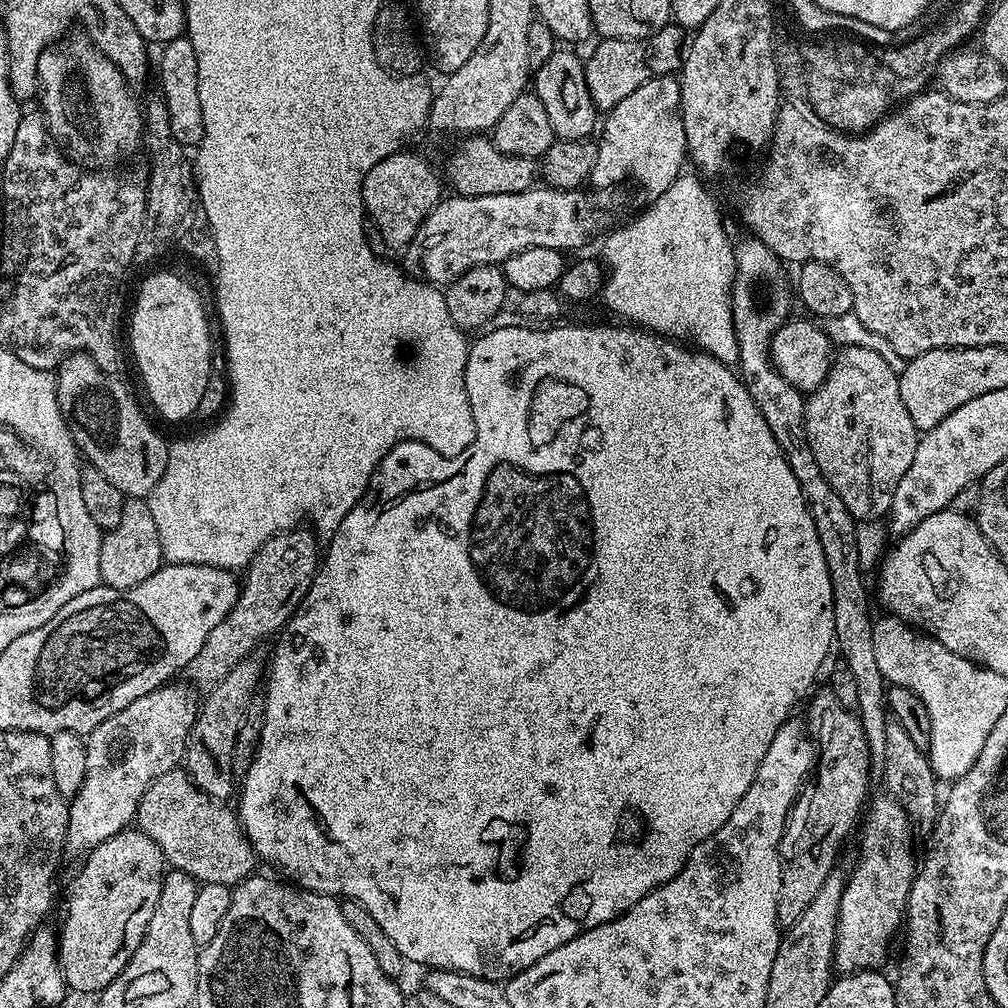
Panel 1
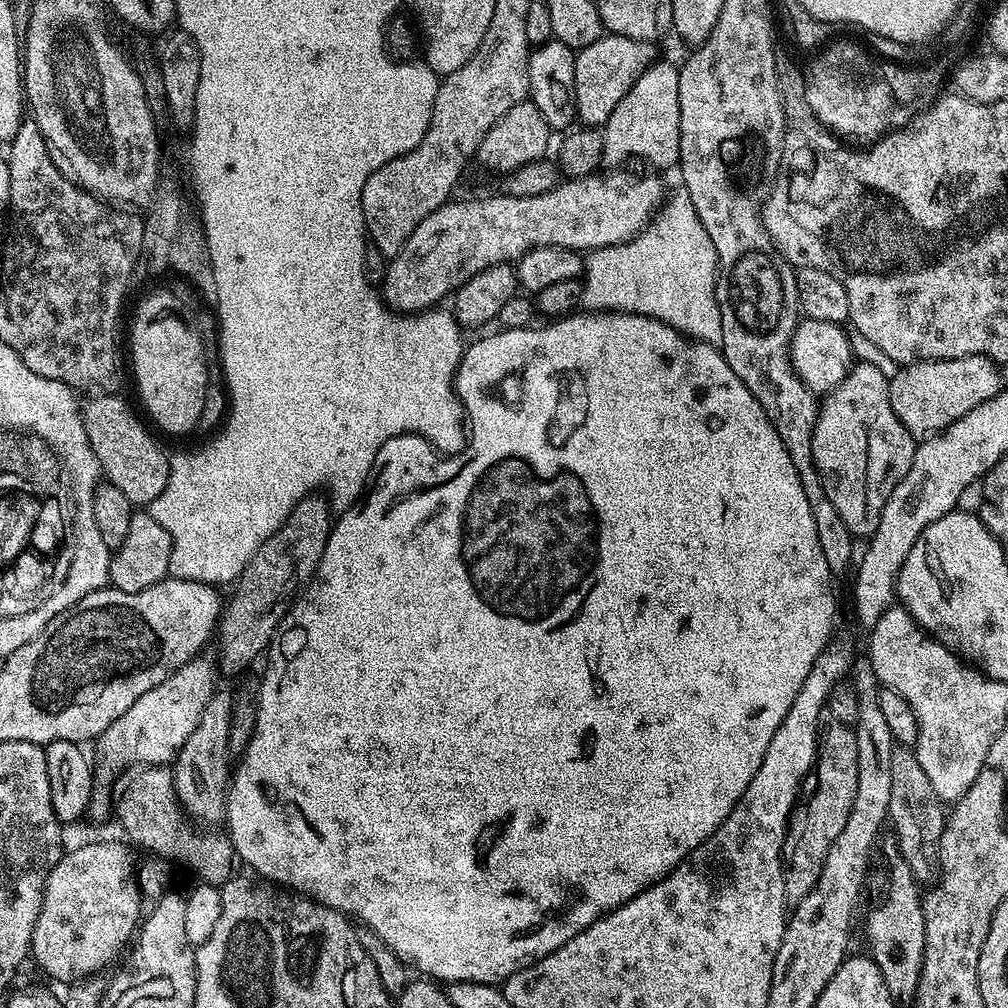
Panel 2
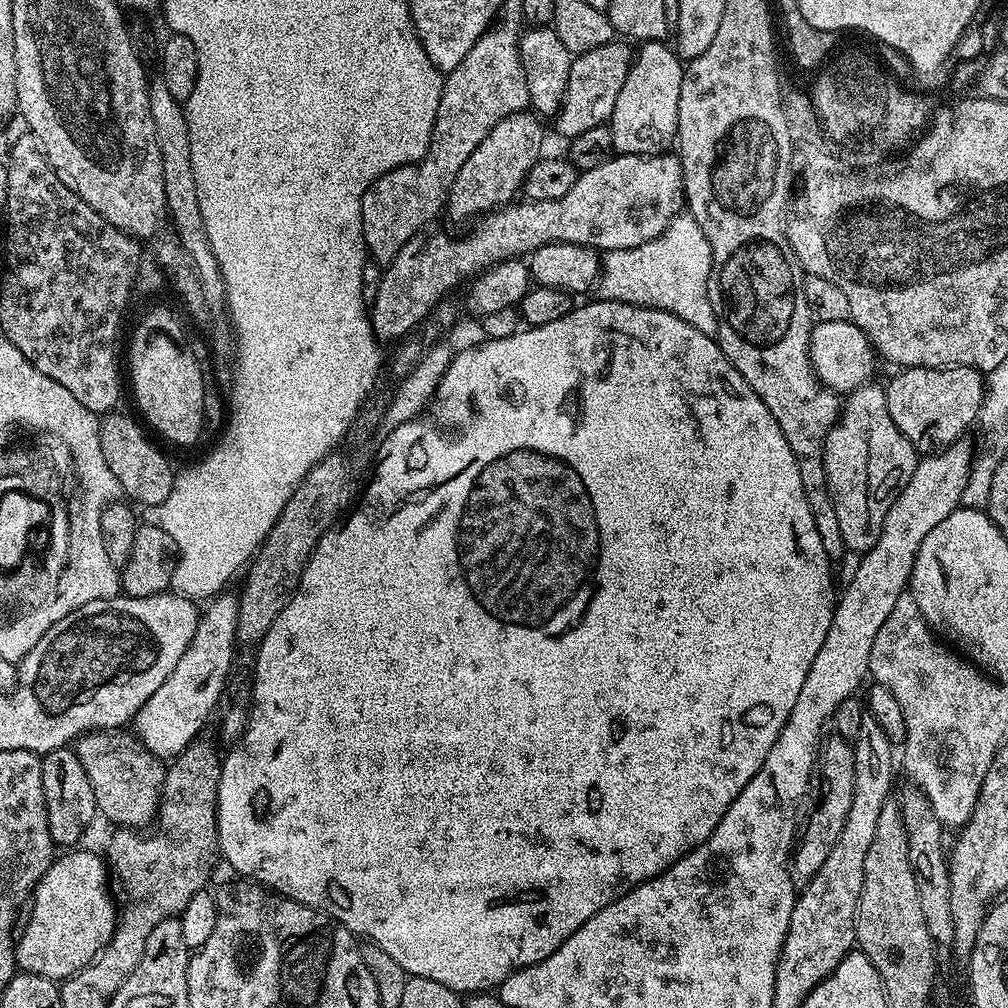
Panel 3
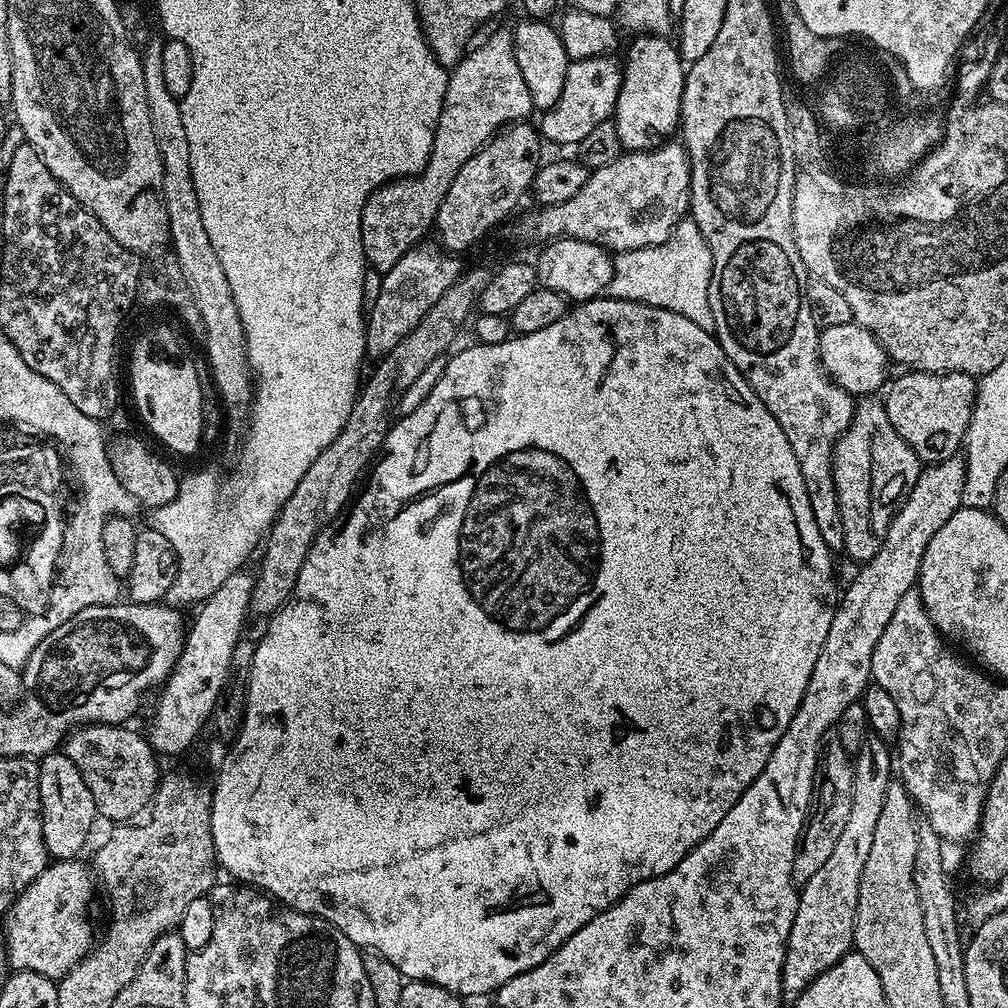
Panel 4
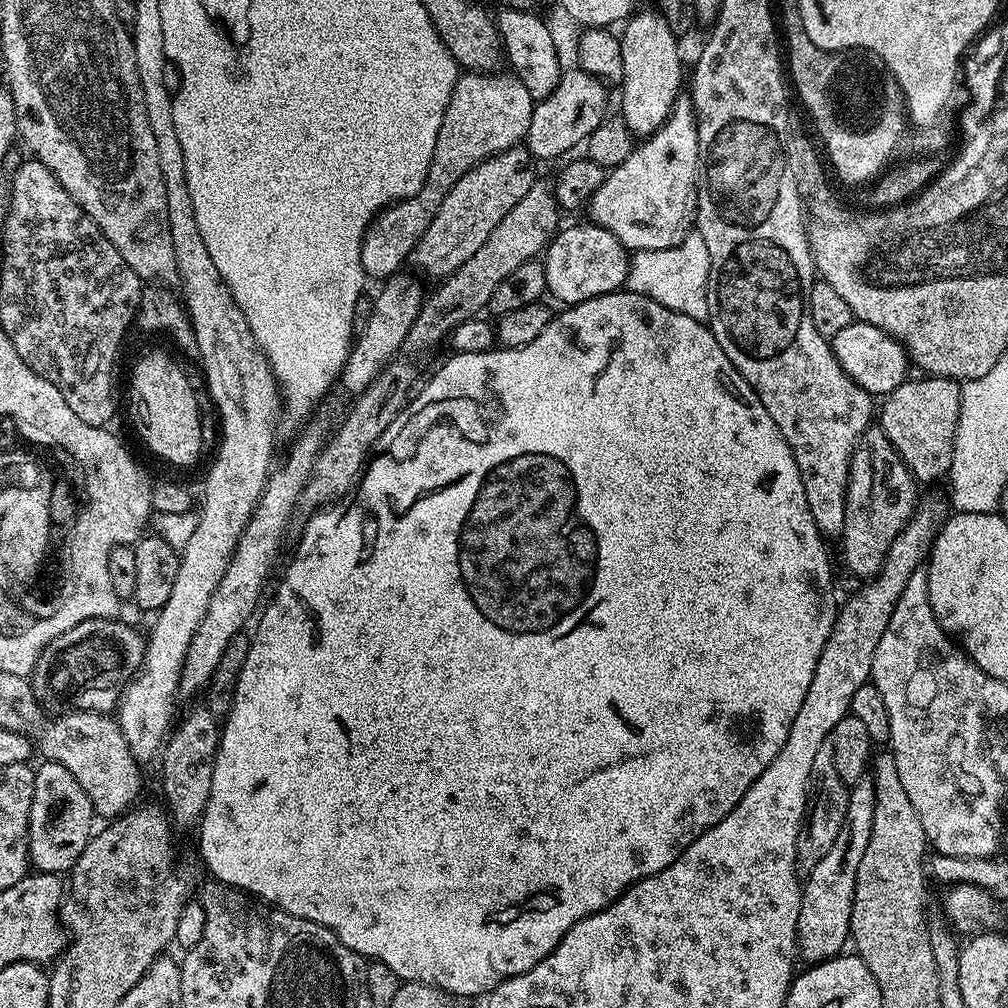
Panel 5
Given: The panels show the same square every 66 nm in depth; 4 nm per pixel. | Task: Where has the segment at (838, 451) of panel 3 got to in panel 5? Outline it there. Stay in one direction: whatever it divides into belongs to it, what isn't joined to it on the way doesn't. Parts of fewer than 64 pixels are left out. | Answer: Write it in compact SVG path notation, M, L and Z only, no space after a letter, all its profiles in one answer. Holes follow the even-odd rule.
M878 426L869 427L852 450L846 494L846 526L842 537L844 564L859 578L877 576L890 546L918 507L918 481Z

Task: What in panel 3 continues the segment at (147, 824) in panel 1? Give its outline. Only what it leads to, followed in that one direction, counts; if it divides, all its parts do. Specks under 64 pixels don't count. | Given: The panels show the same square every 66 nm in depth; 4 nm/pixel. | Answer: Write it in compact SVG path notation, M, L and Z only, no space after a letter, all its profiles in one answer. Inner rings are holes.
M120 730L93 732L75 741L74 751L81 760L82 766L85 767L86 777L89 778L89 784L93 787L97 813L101 817L104 815L110 823L116 824L112 826L119 826L124 830L140 830L143 829L143 824L148 824L151 820L153 823L157 819L166 764L156 753L145 750L139 740L131 735L123 736L124 734Z

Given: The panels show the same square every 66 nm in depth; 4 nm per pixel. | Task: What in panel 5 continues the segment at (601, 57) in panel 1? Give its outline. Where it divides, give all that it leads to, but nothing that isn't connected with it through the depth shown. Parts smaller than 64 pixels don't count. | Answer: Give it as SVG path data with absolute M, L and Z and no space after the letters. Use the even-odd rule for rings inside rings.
M579 66L561 71L558 86L546 98L535 101L526 147L537 161L552 160L587 141L588 135L606 118L608 92L605 81Z

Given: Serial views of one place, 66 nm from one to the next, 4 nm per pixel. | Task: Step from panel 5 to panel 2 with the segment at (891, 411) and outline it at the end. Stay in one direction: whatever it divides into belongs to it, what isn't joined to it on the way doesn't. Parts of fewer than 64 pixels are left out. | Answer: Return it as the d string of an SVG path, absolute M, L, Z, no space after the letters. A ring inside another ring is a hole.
M967 356L966 358L950 358L949 360L915 360L912 364L903 365L888 382L890 394L890 406L894 406L894 414L906 426L906 430L912 435L913 440L923 442L929 436L943 432L962 414L970 414L974 406L982 406L990 398L994 398L1002 391L1000 384L1000 372L997 361L988 356Z

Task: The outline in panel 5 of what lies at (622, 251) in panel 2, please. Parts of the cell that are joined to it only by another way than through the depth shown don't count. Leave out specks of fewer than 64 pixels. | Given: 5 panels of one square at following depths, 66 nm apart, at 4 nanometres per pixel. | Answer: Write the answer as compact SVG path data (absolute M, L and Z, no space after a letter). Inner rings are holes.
M689 231L688 236L678 246L670 246L666 250L633 251L628 261L628 279L626 288L629 292L637 292L678 314L686 314L686 318L694 318L701 322L708 318L708 279L710 278L710 250L706 250L706 242L702 242L699 231Z

